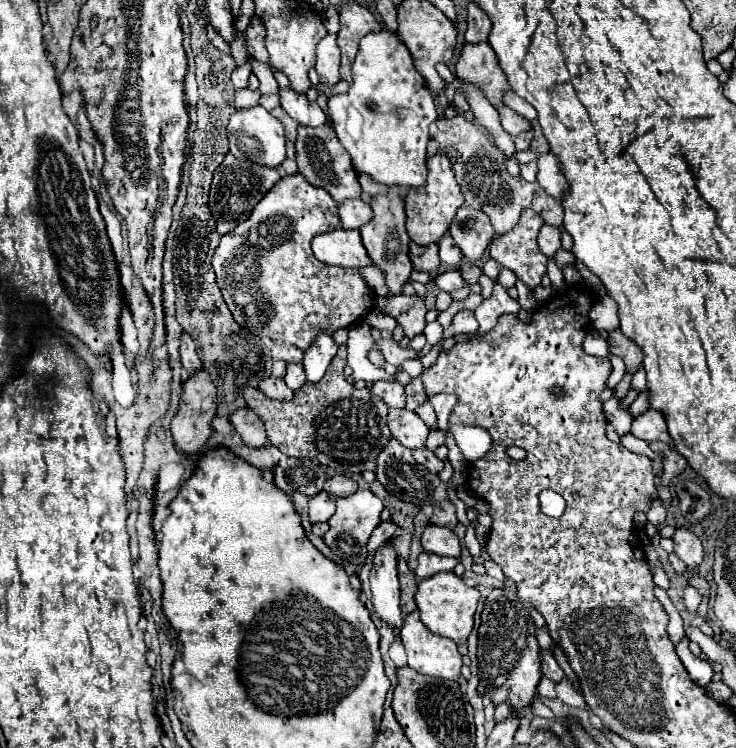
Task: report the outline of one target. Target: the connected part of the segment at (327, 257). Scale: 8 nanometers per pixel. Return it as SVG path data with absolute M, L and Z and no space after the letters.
M334 229L312 239L312 251L318 261L336 267L366 267L370 257L366 257L366 247L358 229Z

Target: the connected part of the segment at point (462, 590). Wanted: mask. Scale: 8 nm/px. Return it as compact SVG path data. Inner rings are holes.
M438 573L430 579L424 579L418 583L416 603L420 611L422 623L436 635L452 639L456 645L464 645L472 625L474 625L474 613L480 599L480 591L476 587L468 587L458 575L454 573Z

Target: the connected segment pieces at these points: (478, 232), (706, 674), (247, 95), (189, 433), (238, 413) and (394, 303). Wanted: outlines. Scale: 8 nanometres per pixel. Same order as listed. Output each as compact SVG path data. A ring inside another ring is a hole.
M460 207L454 221L450 223L450 237L458 245L462 253L462 261L478 265L494 239L494 227L490 225L490 217L486 213Z
M684 637L684 641L676 645L676 653L678 653L680 661L684 663L690 679L692 679L694 683L698 683L700 687L706 689L706 687L712 683L714 669L712 669L712 665L710 665L708 661L700 659L700 657L694 657L694 655L690 653L690 649L688 649L688 643L690 643L690 641Z
M238 89L236 95L234 95L234 107L236 109L246 109L246 107L252 107L252 105L258 105L258 99L260 99L260 91L258 89Z
M200 369L198 373L190 375L182 383L182 397L178 405L178 413L172 419L170 431L174 437L174 445L184 453L198 453L200 447L206 443L206 439L212 433L212 417L216 413L216 385L212 383L212 377Z
M248 407L244 409L236 409L230 415L230 423L234 425L234 429L240 433L242 441L250 447L262 447L266 441L266 431L262 425L262 419Z
M394 295L394 297L378 297L378 309L390 313L402 327L404 327L404 335L408 337L416 337L424 331L426 323L424 317L428 313L426 301L418 295L406 297L406 295Z

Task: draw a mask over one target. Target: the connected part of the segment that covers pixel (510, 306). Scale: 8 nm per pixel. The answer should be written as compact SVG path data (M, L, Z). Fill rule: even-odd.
M498 283L494 285L494 295L490 295L486 301L482 301L482 305L474 311L476 319L480 321L480 335L484 335L486 331L490 331L496 325L496 319L504 313L512 313L518 315L520 313L520 303L514 301Z

